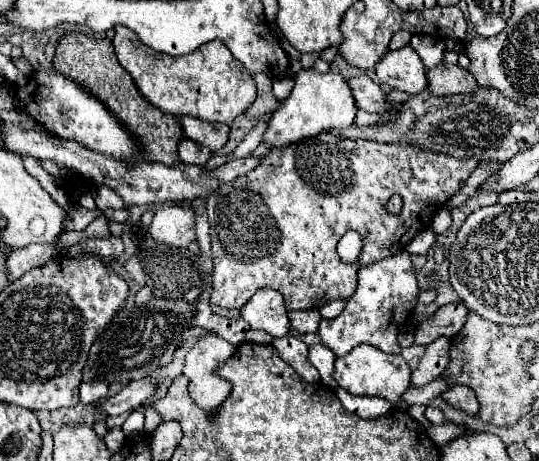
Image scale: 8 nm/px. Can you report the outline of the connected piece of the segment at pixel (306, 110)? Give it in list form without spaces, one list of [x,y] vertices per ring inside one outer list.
[[[301,70],[295,78],[295,86],[289,98],[285,98],[283,104],[273,112],[269,128],[263,134],[263,142],[269,148],[285,148],[293,142],[311,138],[329,128],[347,128],[349,124],[353,124],[355,112],[357,106],[351,96],[351,88],[347,86],[343,76],[335,72],[317,74],[313,70]]]

